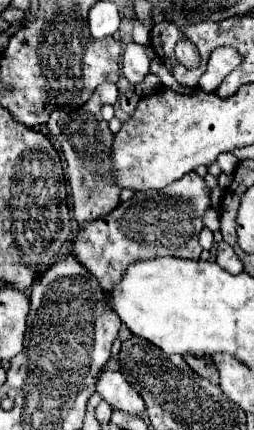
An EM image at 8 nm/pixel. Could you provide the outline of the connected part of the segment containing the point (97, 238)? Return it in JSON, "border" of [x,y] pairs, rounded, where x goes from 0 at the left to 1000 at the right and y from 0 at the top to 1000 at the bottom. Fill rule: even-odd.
{"border":[[[764,398],[732,412],[685,421],[685,444],[646,440],[606,449],[598,472],[488,467],[433,500],[346,519],[291,556],[283,588],[299,602],[386,644],[394,667],[433,681],[449,663],[496,635],[496,621],[528,607],[575,607],[614,598],[717,598],[717,602],[787,602],[795,574],[780,570],[780,547],[803,528],[795,505],[827,481],[819,435]],[[433,560],[433,565],[425,565]]]}

